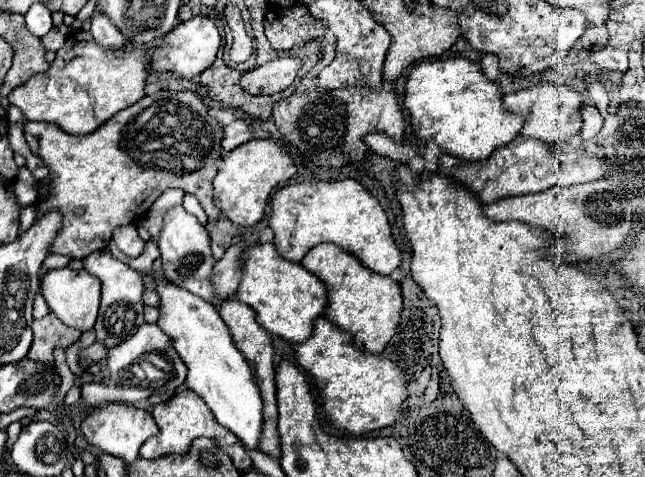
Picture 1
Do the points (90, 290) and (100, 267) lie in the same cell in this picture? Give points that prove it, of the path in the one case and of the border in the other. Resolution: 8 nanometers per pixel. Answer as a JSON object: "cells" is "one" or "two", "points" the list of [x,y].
{"cells":"two","points":[[84,269],[86,270],[86,272],[92,274],[92,276],[96,276],[96,278],[100,280],[101,284],[101,302],[98,317],[93,328]]}

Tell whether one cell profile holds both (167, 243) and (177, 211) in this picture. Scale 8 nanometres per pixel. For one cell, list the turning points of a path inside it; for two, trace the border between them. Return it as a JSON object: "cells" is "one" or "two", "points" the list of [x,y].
{"cells":"one","points":[[165,243]]}

